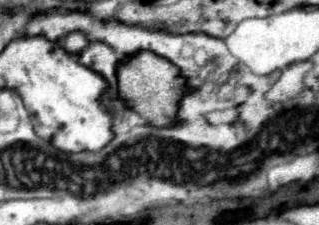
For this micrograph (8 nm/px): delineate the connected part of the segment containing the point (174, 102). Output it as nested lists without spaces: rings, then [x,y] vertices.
[[[139,52],[129,58],[127,64],[121,64],[117,70],[119,78],[119,94],[127,100],[127,106],[141,116],[145,116],[153,126],[165,128],[177,122],[179,102],[187,90],[187,78],[181,76],[181,70],[171,64],[163,56],[155,56],[153,52]]]

